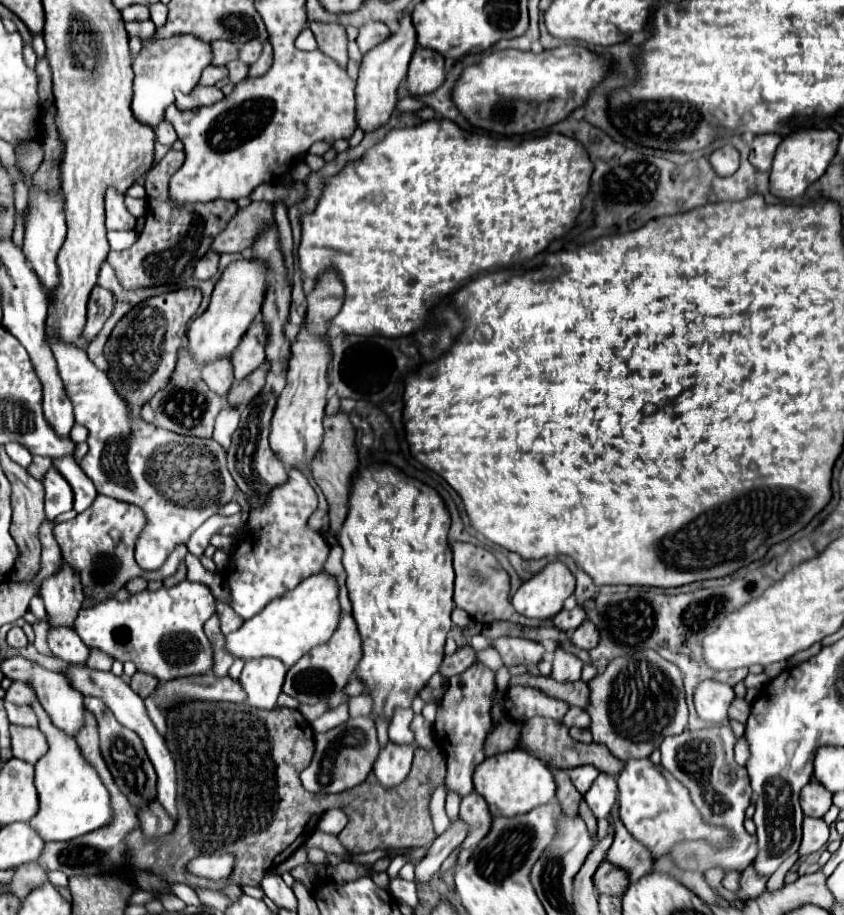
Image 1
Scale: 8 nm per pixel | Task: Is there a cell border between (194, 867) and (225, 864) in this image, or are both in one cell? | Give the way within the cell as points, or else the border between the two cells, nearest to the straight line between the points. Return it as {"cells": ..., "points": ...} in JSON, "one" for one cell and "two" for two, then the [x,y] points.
{"cells":"one","points":[[210,866]]}

